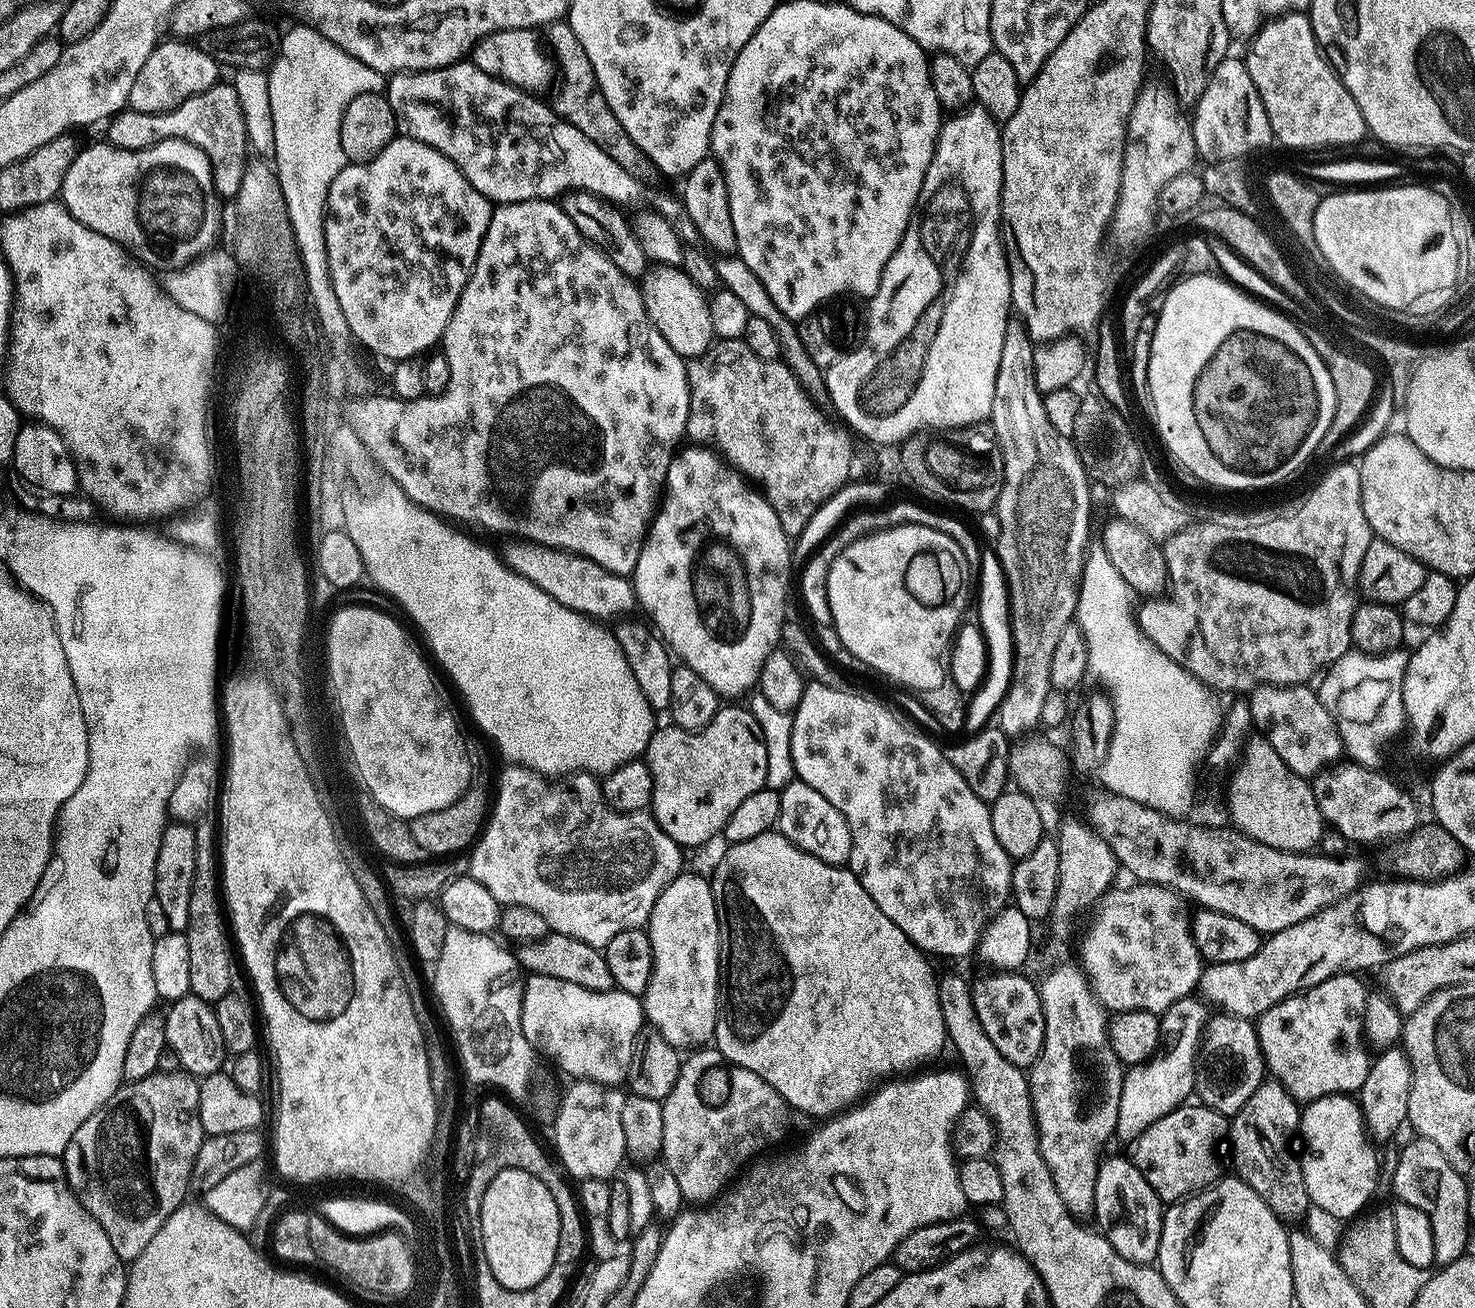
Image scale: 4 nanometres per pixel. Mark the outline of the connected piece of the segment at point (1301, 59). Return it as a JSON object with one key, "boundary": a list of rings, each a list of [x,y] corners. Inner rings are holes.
{"boundary":[[[1289,12],[1267,21],[1260,31],[1251,37],[1248,46],[1246,63],[1250,78],[1254,78],[1254,86],[1258,86],[1266,118],[1277,141],[1281,140],[1288,148],[1344,148],[1347,144],[1356,144],[1363,136],[1369,135],[1366,118],[1362,118],[1358,102],[1354,102],[1350,90],[1346,90],[1337,69],[1335,72],[1324,61],[1324,56],[1320,53],[1321,45],[1312,33],[1311,19],[1304,12]]]}

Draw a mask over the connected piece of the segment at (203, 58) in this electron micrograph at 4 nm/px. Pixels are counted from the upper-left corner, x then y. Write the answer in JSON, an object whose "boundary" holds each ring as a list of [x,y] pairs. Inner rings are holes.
{"boundary":[[[184,38],[161,39],[155,50],[146,58],[138,78],[134,78],[134,87],[130,90],[127,107],[133,112],[169,112],[188,98],[202,94],[207,88],[213,88],[221,79],[221,65],[199,43]]]}

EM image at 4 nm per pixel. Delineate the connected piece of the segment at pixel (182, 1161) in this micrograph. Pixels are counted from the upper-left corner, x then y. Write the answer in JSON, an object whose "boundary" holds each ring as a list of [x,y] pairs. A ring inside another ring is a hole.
{"boundary":[[[157,1070],[151,1072],[146,1078],[125,1083],[97,1112],[90,1114],[90,1118],[86,1118],[86,1122],[82,1122],[82,1126],[78,1126],[78,1130],[74,1130],[74,1138],[70,1138],[62,1157],[64,1172],[68,1176],[68,1185],[71,1186],[78,1202],[82,1202],[82,1206],[86,1206],[86,1210],[98,1222],[98,1226],[102,1226],[102,1230],[106,1230],[106,1238],[110,1238],[110,1246],[114,1246],[114,1254],[118,1254],[120,1260],[125,1262],[136,1260],[138,1254],[142,1254],[142,1250],[146,1250],[150,1238],[154,1238],[154,1234],[158,1234],[158,1230],[166,1222],[166,1218],[170,1218],[170,1214],[174,1214],[174,1210],[178,1210],[180,1205],[185,1203],[187,1196],[184,1195],[189,1194],[192,1187],[191,1174],[205,1137],[206,1133],[200,1121],[200,1086],[197,1077],[183,1070],[176,1072]]]}

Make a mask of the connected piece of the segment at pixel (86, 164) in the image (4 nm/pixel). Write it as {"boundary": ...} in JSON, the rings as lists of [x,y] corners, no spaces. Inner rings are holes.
{"boundary":[[[163,140],[157,144],[152,144],[148,148],[139,148],[138,150],[115,148],[107,142],[92,144],[89,148],[81,147],[76,153],[74,162],[70,164],[70,170],[66,170],[66,178],[60,187],[59,199],[68,212],[74,214],[74,218],[78,218],[78,222],[82,222],[82,226],[90,226],[90,230],[118,242],[141,262],[148,262],[148,259],[153,256],[162,267],[168,268],[167,270],[187,268],[193,261],[213,251],[217,247],[216,239],[220,236],[220,203],[222,203],[222,200],[216,191],[216,184],[212,180],[210,158],[201,148],[185,140]]]}

